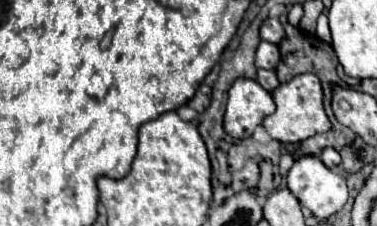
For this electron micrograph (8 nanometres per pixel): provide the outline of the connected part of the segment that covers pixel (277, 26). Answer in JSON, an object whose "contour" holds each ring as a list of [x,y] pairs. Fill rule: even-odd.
{"contour":[[[269,17],[263,21],[261,25],[261,39],[263,41],[269,41],[269,43],[279,43],[283,39],[285,31],[283,31],[283,25],[279,23],[277,17]]]}

